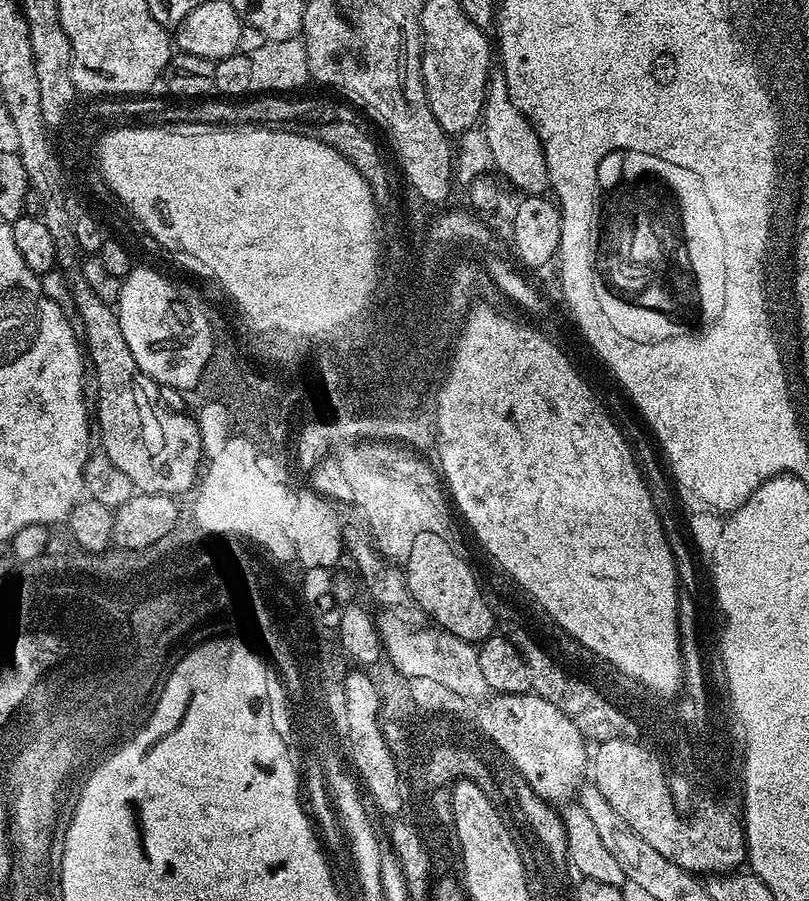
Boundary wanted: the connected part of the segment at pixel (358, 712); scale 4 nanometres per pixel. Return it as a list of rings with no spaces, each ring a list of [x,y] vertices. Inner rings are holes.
[[[364,670],[349,671],[348,675],[348,714],[349,714],[349,730],[346,733],[346,739],[352,743],[352,754],[350,750],[350,760],[354,765],[355,775],[358,777],[359,783],[365,788],[368,787],[368,792],[372,795],[372,800],[377,804],[377,809],[383,813],[387,809],[395,809],[399,804],[399,793],[396,790],[398,785],[398,770],[395,769],[395,759],[388,749],[386,738],[383,737],[380,717],[381,689],[376,688],[376,684],[367,676],[368,672]]]

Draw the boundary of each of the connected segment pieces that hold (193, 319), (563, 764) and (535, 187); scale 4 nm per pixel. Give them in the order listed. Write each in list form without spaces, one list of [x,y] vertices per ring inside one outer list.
[[[133,267],[130,275],[123,277],[122,294],[119,304],[115,305],[116,315],[120,317],[122,334],[126,337],[126,346],[130,346],[130,354],[134,354],[134,362],[157,385],[176,387],[181,390],[191,390],[199,382],[208,360],[213,352],[213,336],[211,319],[207,320],[196,308],[188,305],[185,298],[177,297],[177,290],[171,279],[152,268]]]
[[[532,692],[496,694],[484,706],[478,726],[486,730],[495,751],[497,748],[520,771],[519,779],[526,781],[544,800],[571,801],[582,787],[576,779],[580,776],[580,767],[586,764],[586,740],[567,711]]]
[[[496,74],[489,79],[488,93],[484,95],[482,129],[490,144],[495,171],[501,177],[504,175],[517,188],[515,189],[517,193],[539,196],[549,191],[544,147],[532,122],[524,117],[522,110],[518,110],[518,106],[514,106],[503,75]]]

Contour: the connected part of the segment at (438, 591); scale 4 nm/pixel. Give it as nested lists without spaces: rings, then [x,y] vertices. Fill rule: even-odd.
[[[418,534],[406,561],[408,594],[435,627],[463,640],[479,642],[493,635],[498,621],[480,589],[477,573],[463,559],[444,536]]]

